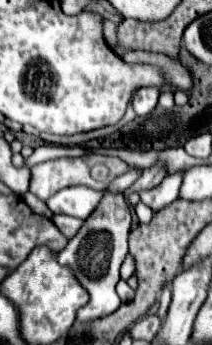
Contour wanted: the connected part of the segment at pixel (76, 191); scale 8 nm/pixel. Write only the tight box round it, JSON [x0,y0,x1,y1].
[46,186,102,220]

